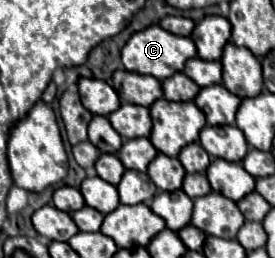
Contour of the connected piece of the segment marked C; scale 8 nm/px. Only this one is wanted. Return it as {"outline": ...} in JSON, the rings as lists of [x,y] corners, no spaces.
{"outline":[[[152,24],[152,26],[148,26],[140,32],[134,32],[130,36],[128,44],[124,44],[124,48],[122,48],[122,64],[130,72],[150,74],[158,80],[164,80],[176,72],[182,72],[186,60],[194,58],[196,54],[198,54],[196,46],[188,36],[176,36],[172,32],[166,32],[158,24]]]}

